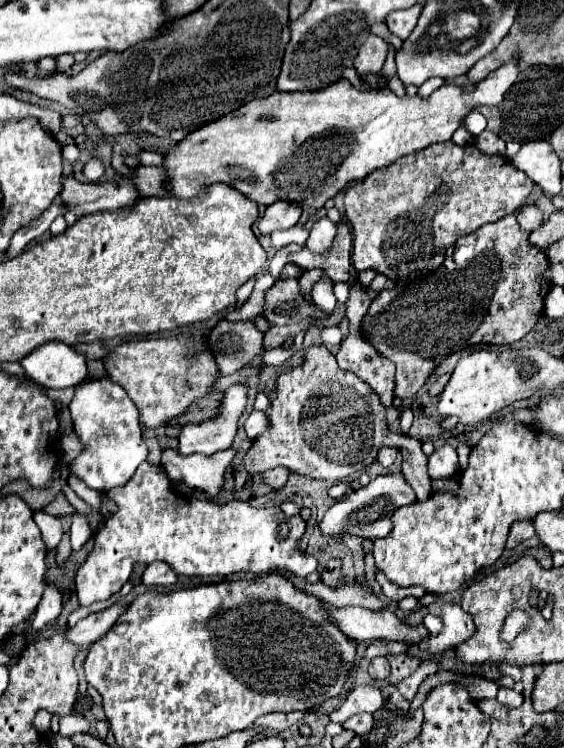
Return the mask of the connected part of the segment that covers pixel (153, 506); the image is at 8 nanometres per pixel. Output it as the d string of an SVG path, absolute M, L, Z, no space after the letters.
M141 463L127 485L115 487L107 491L107 497L117 505L117 513L105 519L99 533L95 533L95 545L87 557L87 561L79 567L75 575L75 589L79 605L89 607L97 601L107 601L113 593L117 593L125 581L131 577L133 565L137 563L153 563L165 561L169 563L177 575L187 577L207 577L207 575L233 575L233 573L269 573L283 569L289 575L305 577L315 571L317 559L299 551L299 543L305 535L305 523L297 517L287 517L285 513L271 513L269 509L255 509L245 501L227 501L217 505L211 499L193 499L181 497L171 487L165 471L159 465Z

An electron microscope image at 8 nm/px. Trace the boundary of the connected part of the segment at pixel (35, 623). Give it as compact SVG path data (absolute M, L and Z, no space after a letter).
M47 581L47 589L43 591L43 597L35 609L31 627L41 629L43 625L55 621L59 617L61 607L63 607L63 593L57 589L57 585L53 581Z

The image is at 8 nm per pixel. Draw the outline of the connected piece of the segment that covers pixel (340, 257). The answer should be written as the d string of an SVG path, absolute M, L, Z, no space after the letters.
M341 221L337 225L337 235L331 251L327 255L317 255L309 249L301 249L299 253L291 255L291 263L301 265L303 269L325 269L327 275L337 283L337 281L349 281L351 275L351 231L349 227Z

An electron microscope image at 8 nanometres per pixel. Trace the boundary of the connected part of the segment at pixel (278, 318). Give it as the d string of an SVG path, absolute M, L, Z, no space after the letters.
M279 279L275 285L265 293L265 309L263 315L273 325L293 325L303 323L307 317L315 323L325 323L331 319L329 313L321 311L315 303L309 303L299 287L297 279Z

